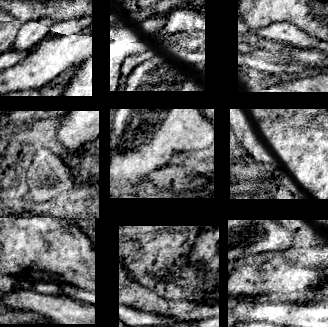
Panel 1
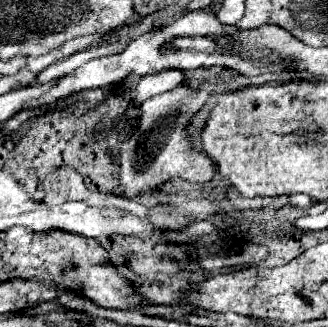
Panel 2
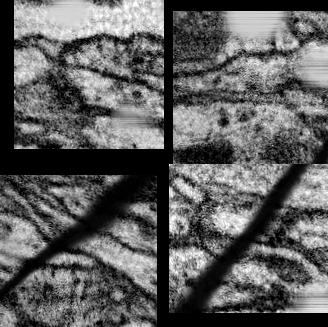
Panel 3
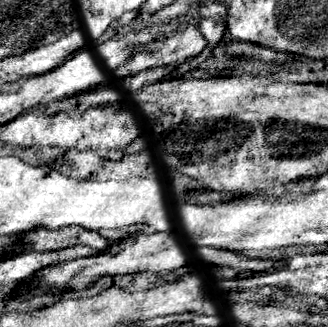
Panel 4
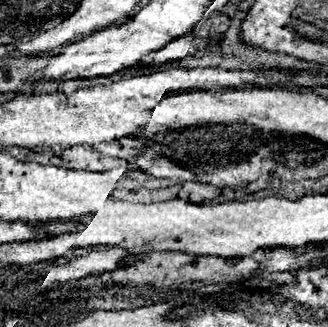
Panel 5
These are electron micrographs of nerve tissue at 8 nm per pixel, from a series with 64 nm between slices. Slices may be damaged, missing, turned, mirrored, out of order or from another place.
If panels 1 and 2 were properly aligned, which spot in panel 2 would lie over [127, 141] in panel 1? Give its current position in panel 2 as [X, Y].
[131, 174]

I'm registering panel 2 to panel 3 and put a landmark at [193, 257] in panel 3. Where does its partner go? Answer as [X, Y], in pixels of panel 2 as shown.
[324, 254]

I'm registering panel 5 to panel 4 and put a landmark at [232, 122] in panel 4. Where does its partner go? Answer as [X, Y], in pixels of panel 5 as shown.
[239, 132]

